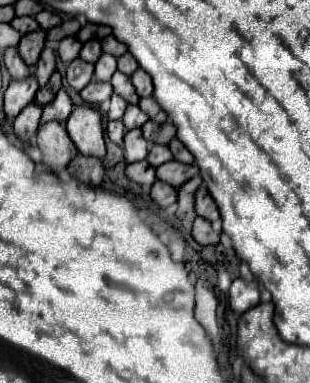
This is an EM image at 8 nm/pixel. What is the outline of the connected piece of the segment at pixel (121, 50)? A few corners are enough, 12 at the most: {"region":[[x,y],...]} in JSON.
{"region":[[116,37],[102,39],[102,51],[114,57],[126,53],[126,45]]}

